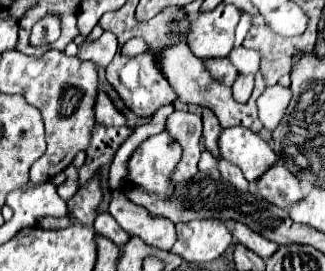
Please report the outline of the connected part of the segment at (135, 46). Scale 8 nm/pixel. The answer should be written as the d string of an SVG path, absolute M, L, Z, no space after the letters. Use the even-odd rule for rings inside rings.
M136 37L136 39L130 39L130 41L127 41L126 45L124 45L120 51L122 51L122 55L134 57L134 55L138 55L138 53L144 53L146 49L148 49L146 41Z

